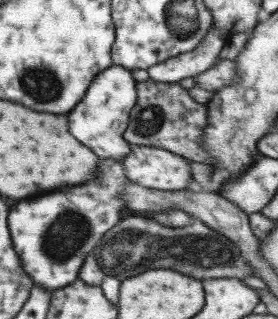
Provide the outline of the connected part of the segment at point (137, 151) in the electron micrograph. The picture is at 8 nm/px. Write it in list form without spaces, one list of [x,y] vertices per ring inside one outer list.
[[[129,144],[129,152],[121,162],[128,181],[151,190],[176,191],[184,189],[190,181],[186,160],[159,147]]]

